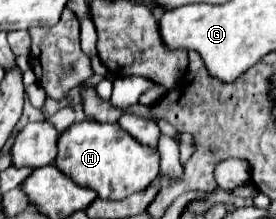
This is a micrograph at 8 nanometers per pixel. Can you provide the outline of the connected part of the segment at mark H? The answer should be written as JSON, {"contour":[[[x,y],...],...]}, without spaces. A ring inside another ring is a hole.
{"contour":[[[95,120],[73,124],[59,136],[59,154],[55,164],[79,186],[93,188],[99,198],[111,200],[121,200],[129,194],[145,190],[159,176],[157,148],[143,146],[119,124],[101,124]]]}

